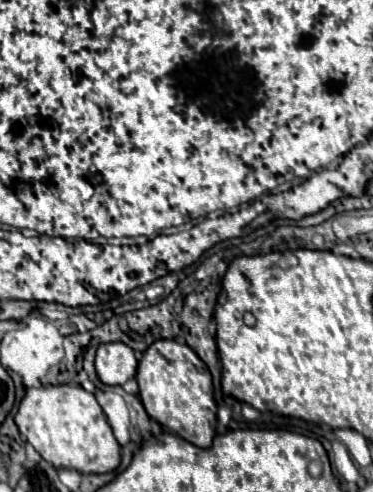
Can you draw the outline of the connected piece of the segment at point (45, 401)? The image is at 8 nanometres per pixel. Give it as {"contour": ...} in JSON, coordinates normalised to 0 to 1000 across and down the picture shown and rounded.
{"contour":[[[212,783],[78,787],[40,843],[40,860],[94,917],[153,953],[185,949],[217,961],[287,961],[324,937],[324,909],[303,888],[287,852],[276,852],[276,831],[255,803]]]}

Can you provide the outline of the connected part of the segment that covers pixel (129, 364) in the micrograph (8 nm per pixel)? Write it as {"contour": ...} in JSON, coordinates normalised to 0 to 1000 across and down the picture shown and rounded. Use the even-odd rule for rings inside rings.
{"contour":[[[324,693],[271,697],[255,726],[255,750],[282,783],[330,783],[362,762],[367,730],[357,709]]]}

